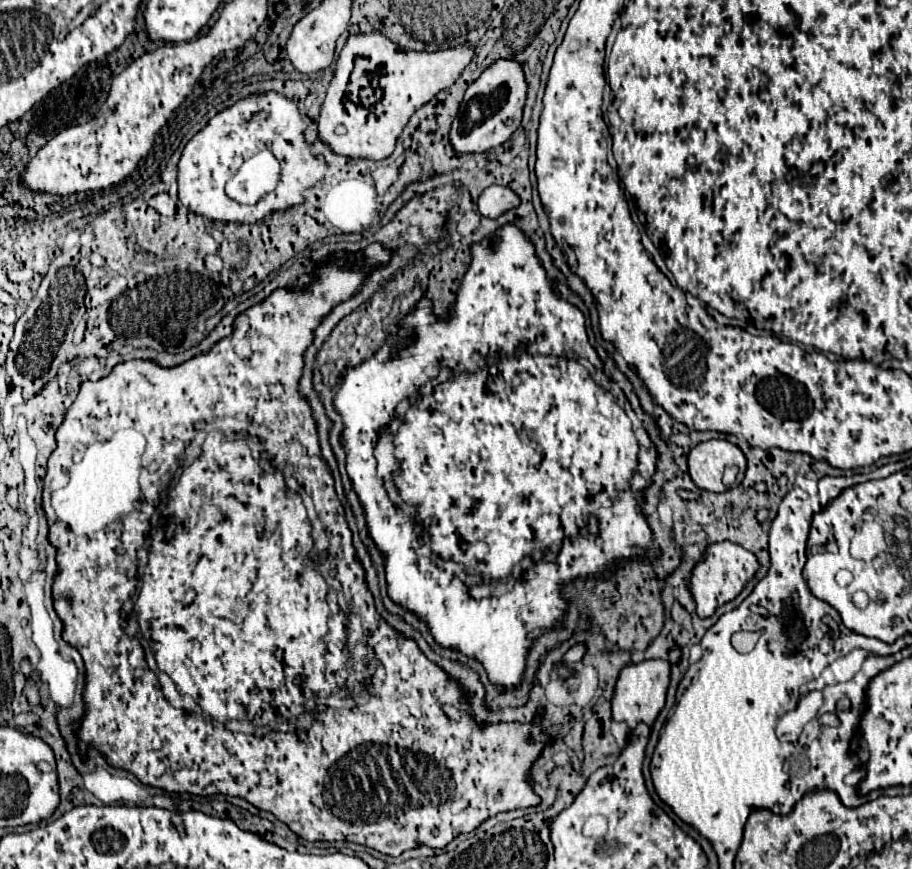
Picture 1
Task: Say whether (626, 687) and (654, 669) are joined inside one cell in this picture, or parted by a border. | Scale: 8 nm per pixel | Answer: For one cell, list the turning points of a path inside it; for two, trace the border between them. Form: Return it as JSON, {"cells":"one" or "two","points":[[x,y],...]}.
{"cells":"one","points":[[640,681]]}

